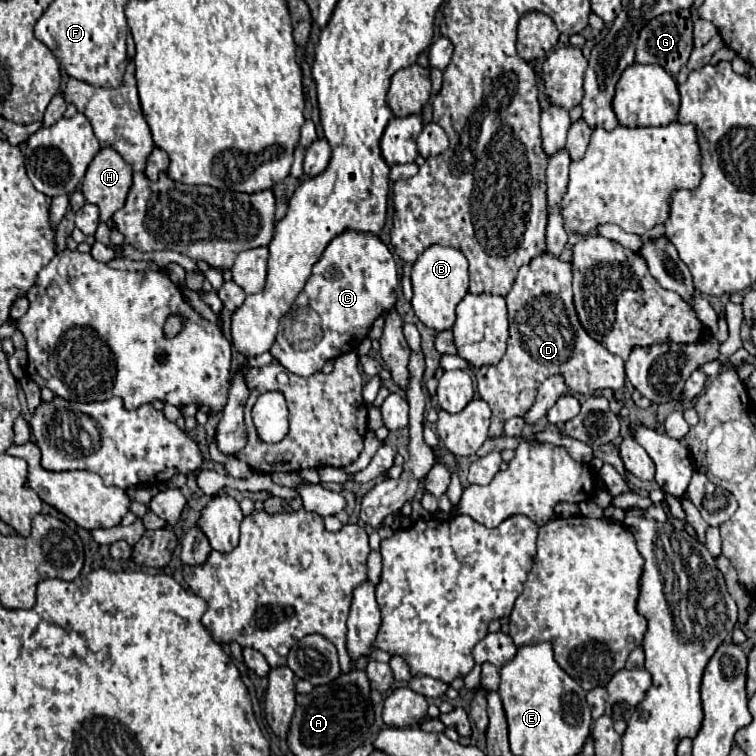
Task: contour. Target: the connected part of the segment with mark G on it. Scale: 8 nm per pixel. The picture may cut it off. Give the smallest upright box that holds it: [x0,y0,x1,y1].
[637,10,693,74]

